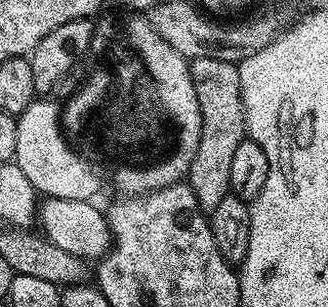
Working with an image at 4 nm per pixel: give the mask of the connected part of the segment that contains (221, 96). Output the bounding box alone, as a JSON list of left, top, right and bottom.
[185,59,247,212]

